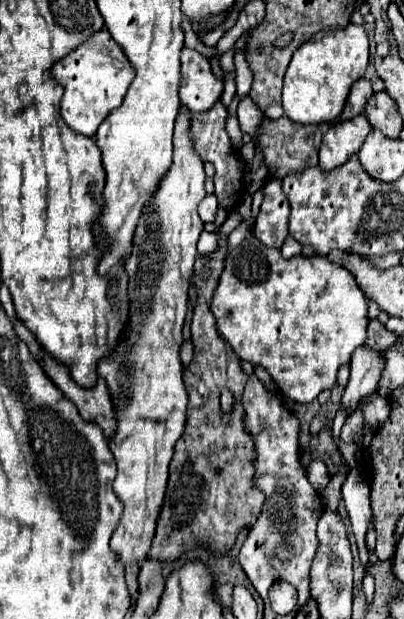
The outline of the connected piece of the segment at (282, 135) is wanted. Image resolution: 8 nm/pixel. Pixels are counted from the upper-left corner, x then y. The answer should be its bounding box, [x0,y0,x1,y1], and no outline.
[258,115,322,179]

